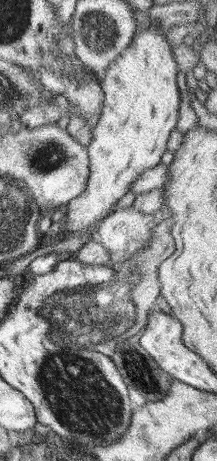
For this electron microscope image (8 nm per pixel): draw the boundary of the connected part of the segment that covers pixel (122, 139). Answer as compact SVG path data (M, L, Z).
M155 23L145 32L135 33L131 44L102 73L100 86L104 93L103 109L98 121L92 125L92 139L88 146L90 177L85 192L63 207L66 214L63 219L64 233L79 233L88 242L97 239L93 231L113 212L116 202L130 192L130 186L139 174L159 164L167 151L168 138L179 118L181 96L177 85L178 62L174 57L174 48L165 37L167 29L157 25Z

